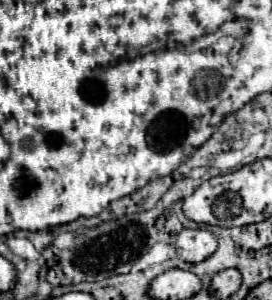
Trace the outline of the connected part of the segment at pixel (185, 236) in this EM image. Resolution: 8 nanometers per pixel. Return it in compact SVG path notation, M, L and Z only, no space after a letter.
M182 230L176 236L176 252L178 258L190 264L198 264L202 260L206 260L208 256L212 256L218 248L218 242L214 238L214 234L210 234L208 230Z

